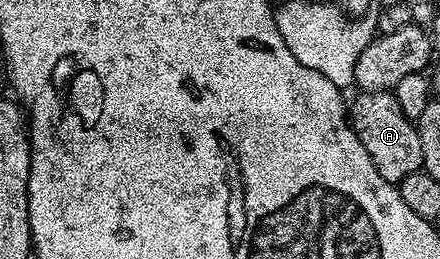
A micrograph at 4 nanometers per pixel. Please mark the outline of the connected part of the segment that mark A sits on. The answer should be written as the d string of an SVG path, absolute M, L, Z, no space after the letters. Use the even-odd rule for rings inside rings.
M393 90L389 91L362 91L351 102L348 107L348 118L350 128L360 137L360 145L368 149L368 157L372 157L372 165L376 165L376 173L384 177L384 181L397 185L408 177L408 173L416 173L422 170L422 159L418 156L420 150L420 133L418 132L415 120L404 117L400 109L400 101L396 101Z

